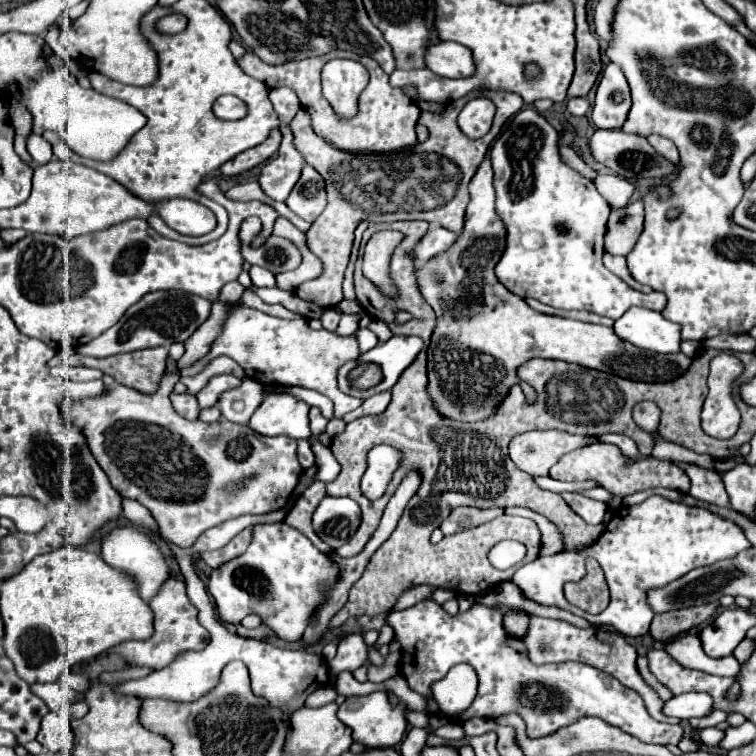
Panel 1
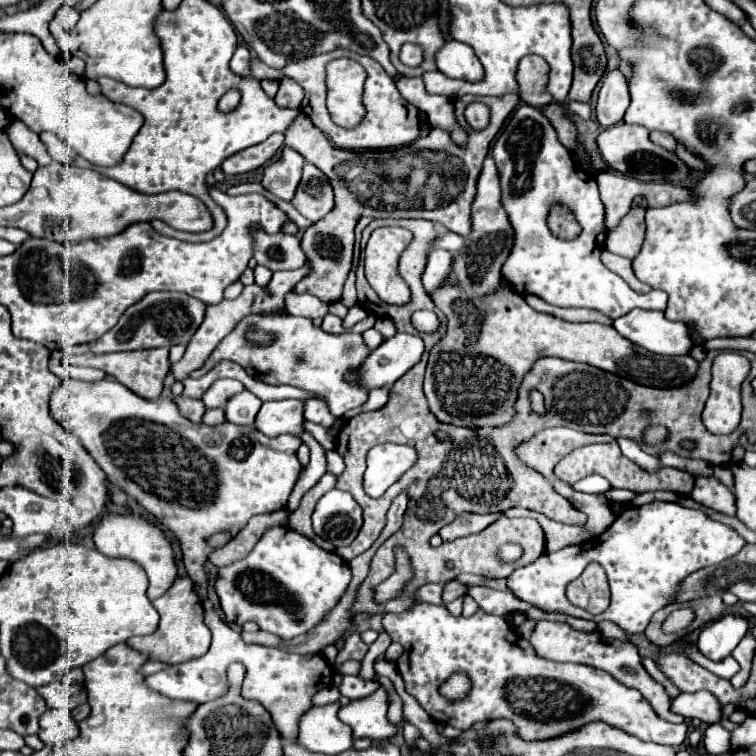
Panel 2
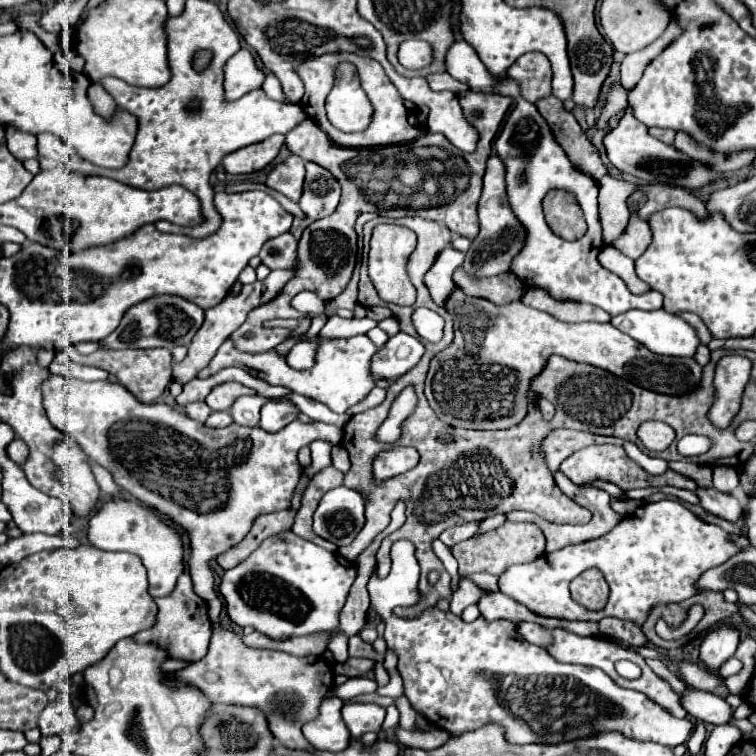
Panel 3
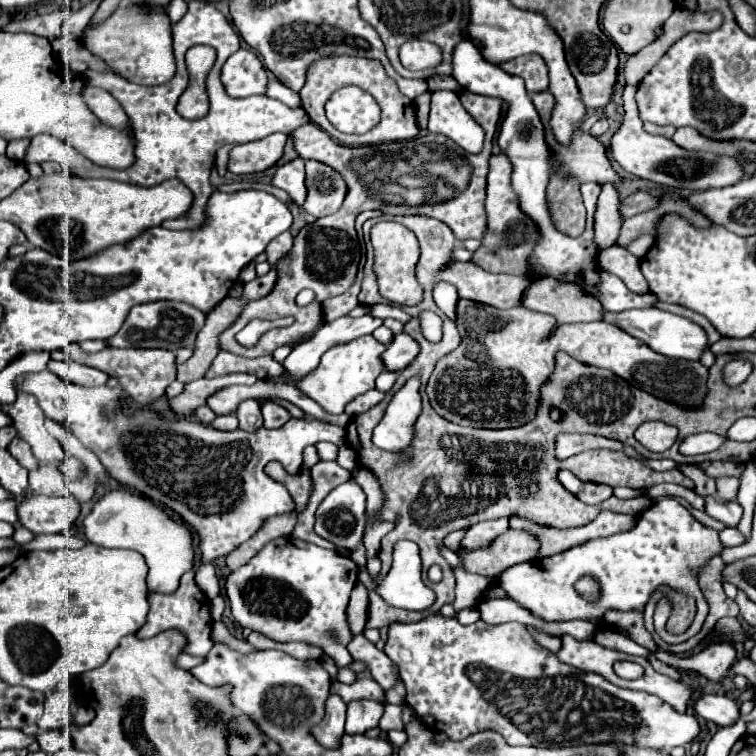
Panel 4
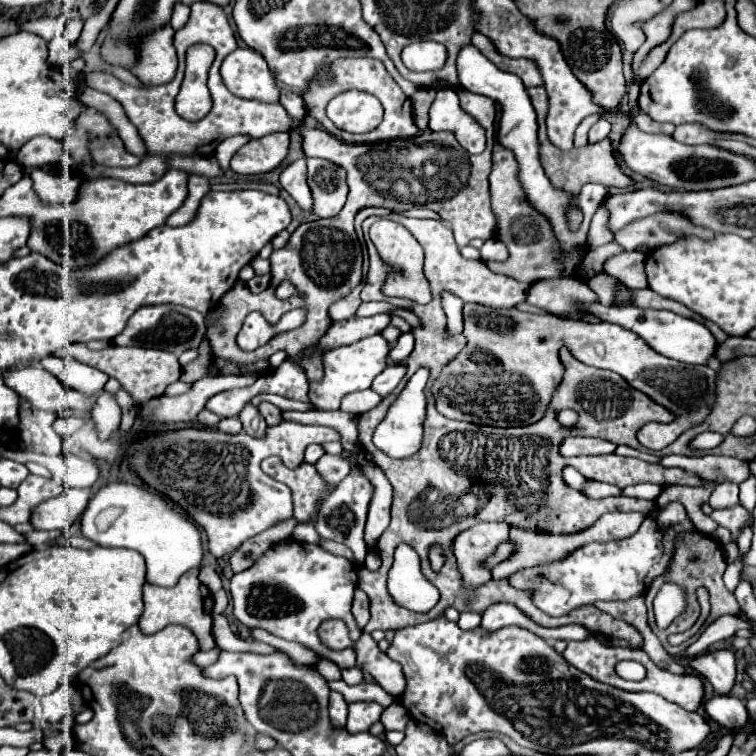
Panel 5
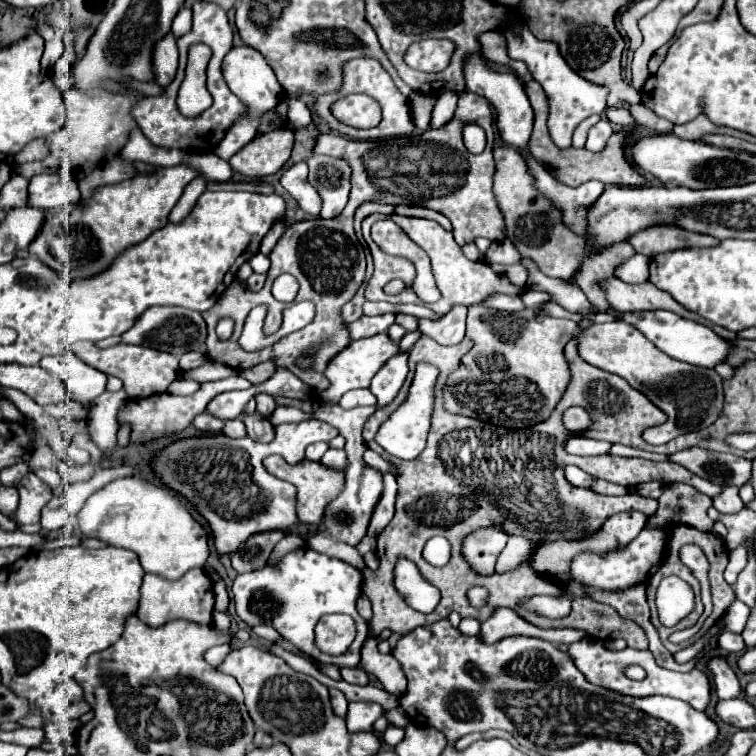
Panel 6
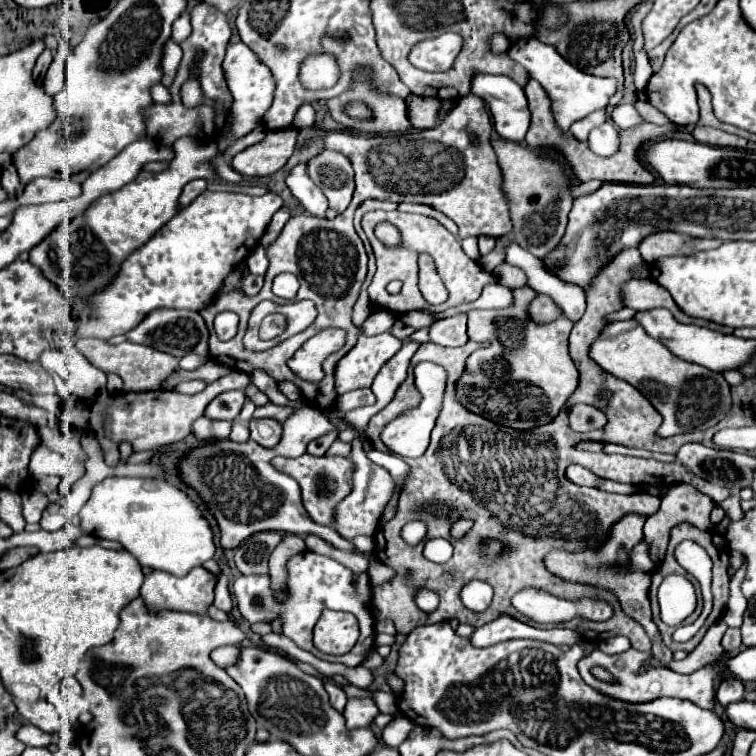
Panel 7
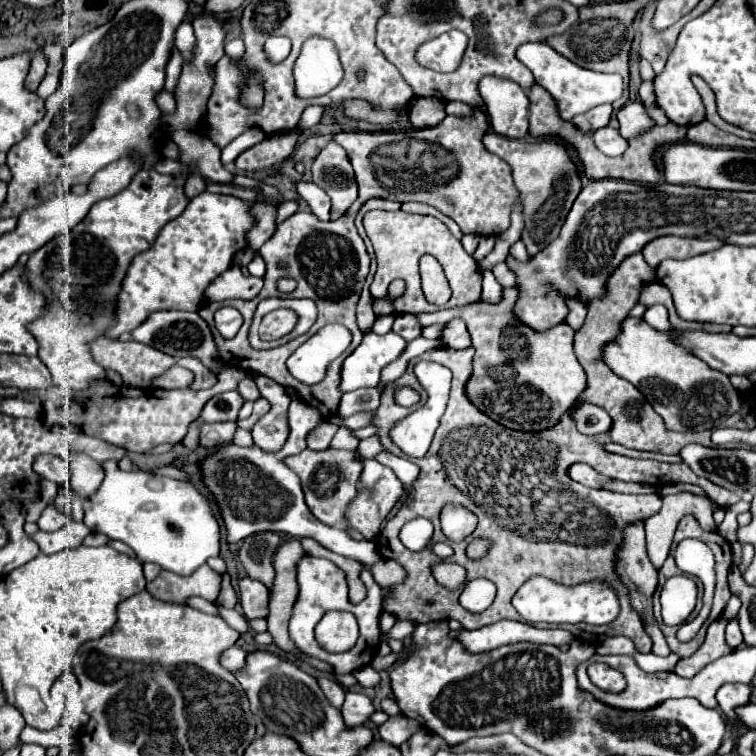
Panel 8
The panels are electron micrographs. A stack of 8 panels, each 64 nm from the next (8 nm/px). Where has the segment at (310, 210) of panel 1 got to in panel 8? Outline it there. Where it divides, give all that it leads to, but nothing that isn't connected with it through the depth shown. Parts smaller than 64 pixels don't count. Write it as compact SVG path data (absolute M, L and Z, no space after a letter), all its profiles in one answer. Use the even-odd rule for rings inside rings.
M328 142L316 156L312 164L312 182L332 198L332 220L340 218L358 198L352 164L344 148L336 142Z

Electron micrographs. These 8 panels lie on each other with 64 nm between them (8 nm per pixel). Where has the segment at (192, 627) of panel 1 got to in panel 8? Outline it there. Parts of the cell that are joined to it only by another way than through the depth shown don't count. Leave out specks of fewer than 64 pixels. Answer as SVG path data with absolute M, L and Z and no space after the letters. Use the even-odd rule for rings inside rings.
M204 564L190 576L176 576L164 570L154 582L148 582L146 588L158 600L184 602L188 596L202 596L206 600L214 600L220 594L220 584L222 576L208 564Z

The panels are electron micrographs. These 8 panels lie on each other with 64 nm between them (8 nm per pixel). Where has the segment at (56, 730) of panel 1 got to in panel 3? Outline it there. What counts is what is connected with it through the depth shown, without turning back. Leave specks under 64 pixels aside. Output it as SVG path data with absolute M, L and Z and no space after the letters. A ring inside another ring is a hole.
M50 702L38 720L38 728L42 734L54 734L54 726L78 726L78 720L74 716L74 708L64 702L64 704L56 704Z

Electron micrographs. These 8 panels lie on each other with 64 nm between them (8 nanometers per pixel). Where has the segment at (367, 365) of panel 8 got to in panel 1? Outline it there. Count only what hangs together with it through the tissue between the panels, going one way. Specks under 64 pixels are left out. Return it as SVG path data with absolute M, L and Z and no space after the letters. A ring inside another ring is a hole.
M250 308L230 310L224 332L212 344L210 352L202 360L198 360L194 366L184 368L182 376L200 374L206 368L206 364L214 360L216 356L228 356L236 360L246 370L248 378L260 384L302 386L302 388L310 388L310 390L318 390L320 394L326 394L334 402L334 418L342 418L346 412L358 408L364 402L360 398L340 392L338 380L336 380L340 366L350 360L358 360L360 356L356 334L338 336L324 328L312 330L306 318L282 320L282 318L274 318L260 310L250 310Z

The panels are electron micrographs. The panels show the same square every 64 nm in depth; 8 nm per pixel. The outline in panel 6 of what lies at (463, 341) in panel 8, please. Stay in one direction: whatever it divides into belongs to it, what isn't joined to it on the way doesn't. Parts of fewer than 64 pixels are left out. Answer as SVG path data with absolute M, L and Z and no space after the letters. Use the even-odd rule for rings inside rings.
M460 304L452 306L452 310L436 322L420 320L418 330L444 346L460 344L464 340L464 330L466 330L466 306Z

